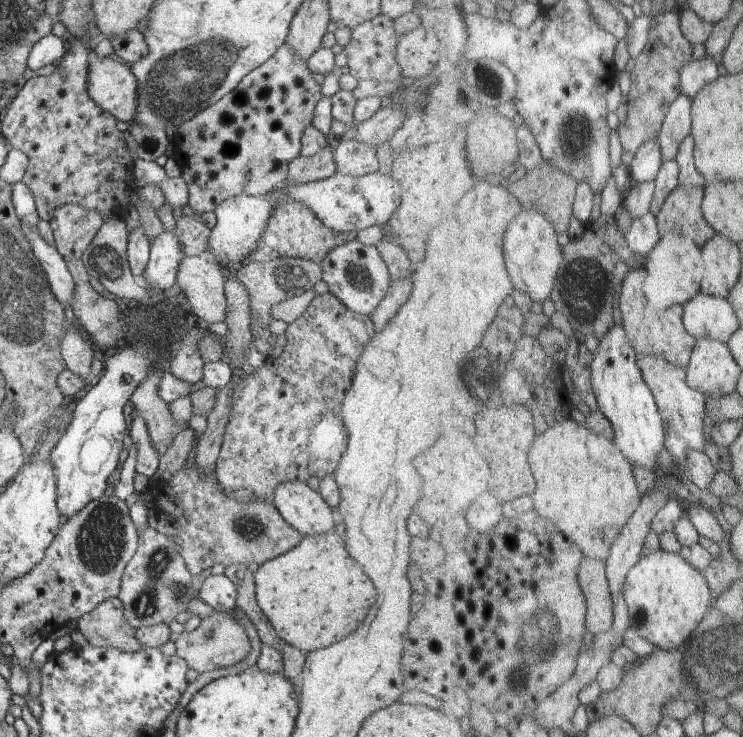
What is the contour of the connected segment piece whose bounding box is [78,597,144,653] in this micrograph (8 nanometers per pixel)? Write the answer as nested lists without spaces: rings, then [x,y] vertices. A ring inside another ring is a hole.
[[[118,597],[106,600],[93,612],[82,616],[78,620],[78,630],[92,647],[113,647],[124,653],[134,653],[144,647],[135,636],[137,629],[126,621],[122,602]]]

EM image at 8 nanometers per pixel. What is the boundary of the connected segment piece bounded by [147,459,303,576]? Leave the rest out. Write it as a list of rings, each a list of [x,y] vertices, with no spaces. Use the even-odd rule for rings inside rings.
[[[195,459],[190,468],[184,464],[176,476],[166,476],[158,481],[150,480],[148,492],[152,495],[150,509],[158,513],[166,513],[171,523],[178,528],[180,534],[172,534],[169,540],[179,548],[179,556],[183,559],[189,574],[199,575],[203,570],[211,568],[215,563],[227,565],[242,563],[246,566],[256,563],[258,565],[277,558],[292,548],[295,548],[303,538],[298,529],[290,527],[278,513],[274,504],[261,501],[253,501],[244,504],[232,497],[228,497],[223,487],[214,476],[204,475],[197,466]],[[238,532],[246,538],[247,544],[236,544]]]

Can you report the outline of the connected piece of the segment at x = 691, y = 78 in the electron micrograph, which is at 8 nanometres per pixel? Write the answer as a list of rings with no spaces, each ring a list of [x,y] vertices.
[[[710,56],[688,64],[682,70],[683,93],[696,100],[708,84],[722,77],[720,70],[720,64]]]

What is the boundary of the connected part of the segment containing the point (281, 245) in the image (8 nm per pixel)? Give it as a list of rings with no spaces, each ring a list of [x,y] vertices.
[[[290,198],[275,206],[255,250],[250,255],[258,263],[279,257],[299,257],[322,265],[332,249],[355,239],[357,232],[336,233],[333,229],[327,228],[304,204]]]

